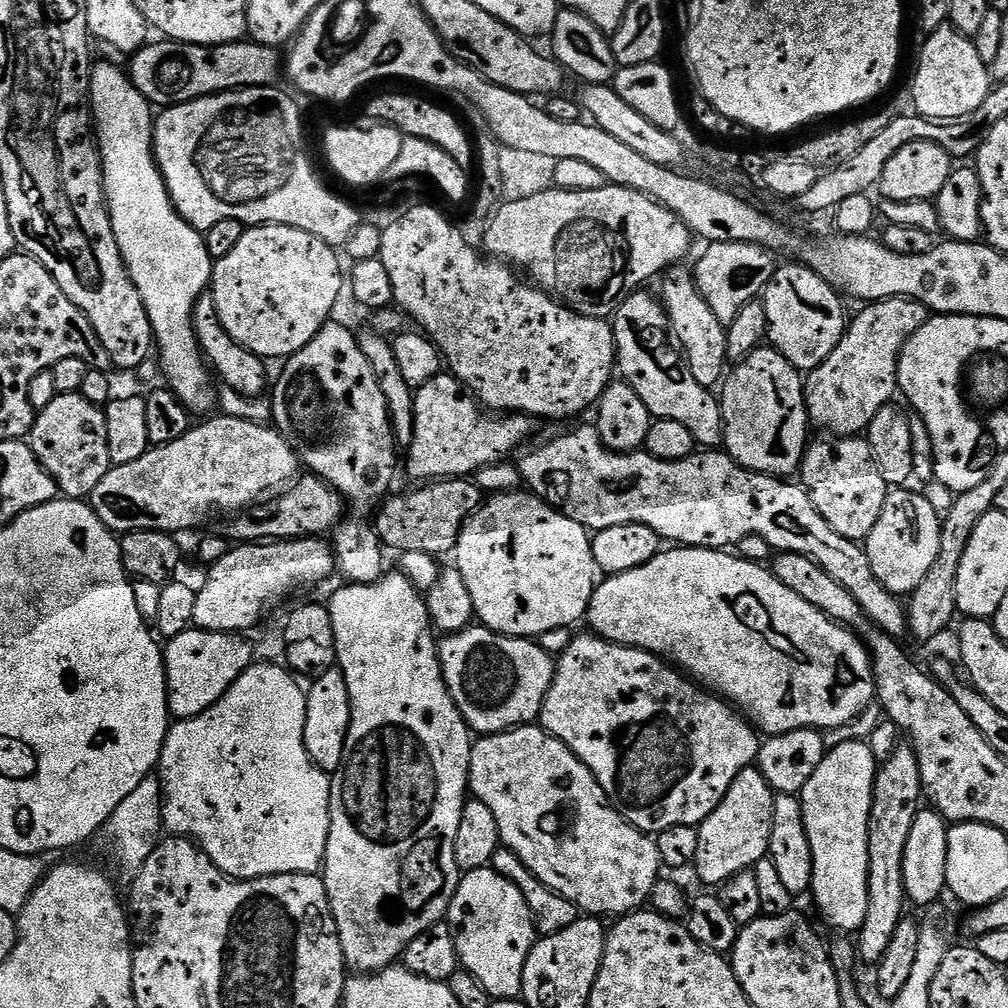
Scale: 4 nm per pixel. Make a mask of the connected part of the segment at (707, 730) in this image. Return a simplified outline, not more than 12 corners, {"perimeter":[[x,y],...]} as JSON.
{"perimeter":[[574,637],[539,727],[638,831],[699,826],[757,729],[661,657]]}

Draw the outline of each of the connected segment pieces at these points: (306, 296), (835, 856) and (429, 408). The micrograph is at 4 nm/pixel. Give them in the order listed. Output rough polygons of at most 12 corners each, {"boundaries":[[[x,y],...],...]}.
{"boundaries":[[[249,227],[215,261],[226,334],[293,356],[345,291],[337,249]],[[833,744],[799,792],[824,920],[859,933],[878,761]],[[457,376],[415,389],[416,482],[468,478],[546,427]]]}

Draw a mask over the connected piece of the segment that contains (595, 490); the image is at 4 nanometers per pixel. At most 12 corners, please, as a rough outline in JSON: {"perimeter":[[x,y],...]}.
{"perimeter":[[595,427],[518,460],[593,533],[685,548],[757,536],[820,564],[888,636],[908,614],[788,478],[727,451],[611,452]]}

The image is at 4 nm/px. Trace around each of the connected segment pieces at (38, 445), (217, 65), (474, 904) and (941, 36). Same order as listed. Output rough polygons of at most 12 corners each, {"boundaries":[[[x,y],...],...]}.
{"boundaries":[[[61,392],[30,443],[70,500],[113,467],[104,408]],[[149,42],[132,85],[153,106],[267,88],[271,44]],[[490,866],[448,907],[461,968],[493,1001],[522,993],[538,939],[526,898]],[[927,33],[910,85],[915,115],[974,114],[994,87],[975,39]]]}

